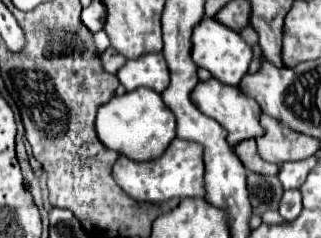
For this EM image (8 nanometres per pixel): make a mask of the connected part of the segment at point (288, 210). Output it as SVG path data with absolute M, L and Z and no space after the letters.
M286 190L282 200L280 200L280 206L278 206L278 212L284 220L296 220L298 214L302 210L302 194L300 190Z

